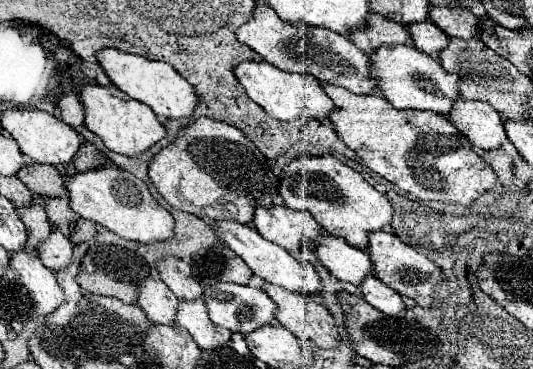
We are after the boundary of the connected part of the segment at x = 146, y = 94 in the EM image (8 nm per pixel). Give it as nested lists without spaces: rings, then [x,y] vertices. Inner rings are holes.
[[[105,48],[97,54],[97,60],[101,64],[101,68],[105,70],[105,74],[111,78],[111,82],[123,90],[125,94],[129,94],[133,100],[145,102],[155,114],[157,118],[163,120],[189,120],[199,104],[199,96],[193,90],[193,86],[167,62],[155,62],[155,60],[147,60],[143,56],[135,56],[135,54],[125,54],[119,52],[115,48]]]

